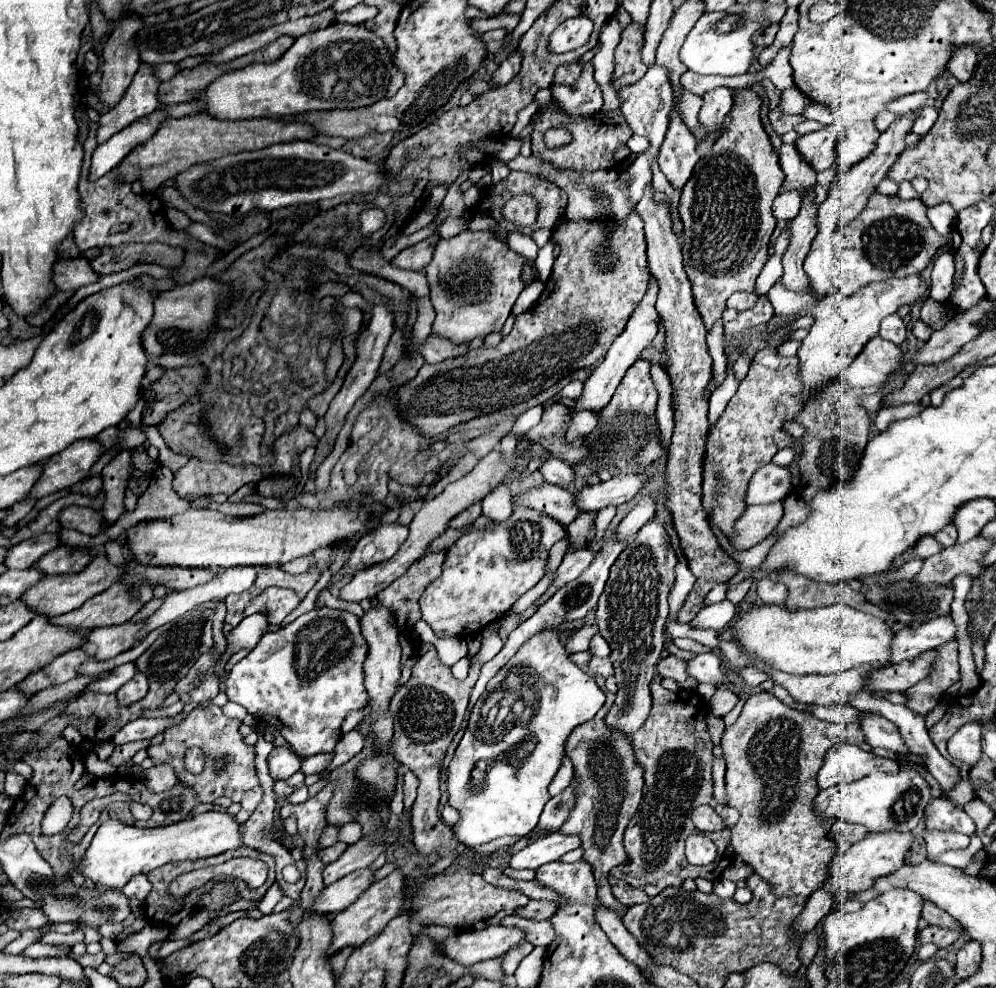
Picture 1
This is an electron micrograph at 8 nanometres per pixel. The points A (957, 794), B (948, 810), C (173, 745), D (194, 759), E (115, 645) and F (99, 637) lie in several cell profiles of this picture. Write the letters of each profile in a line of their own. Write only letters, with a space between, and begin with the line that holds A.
A
B
C
D
E F

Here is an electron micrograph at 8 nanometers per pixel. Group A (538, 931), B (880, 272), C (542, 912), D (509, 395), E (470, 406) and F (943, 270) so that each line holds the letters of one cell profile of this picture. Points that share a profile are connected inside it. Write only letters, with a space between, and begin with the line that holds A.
A
B
C
D E
F

